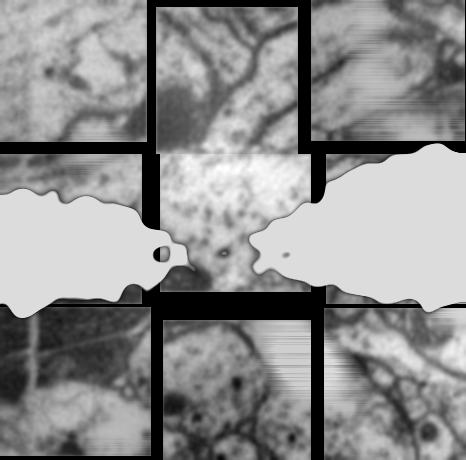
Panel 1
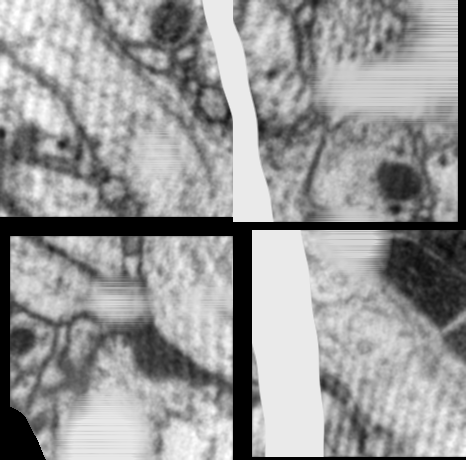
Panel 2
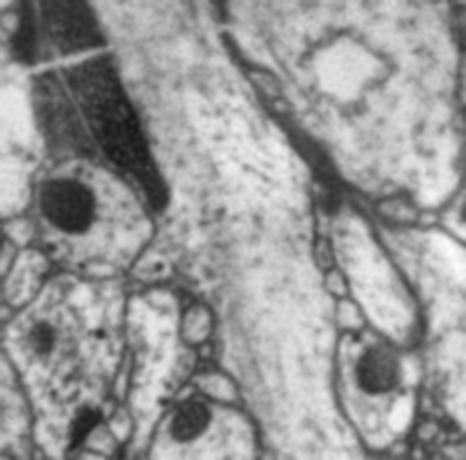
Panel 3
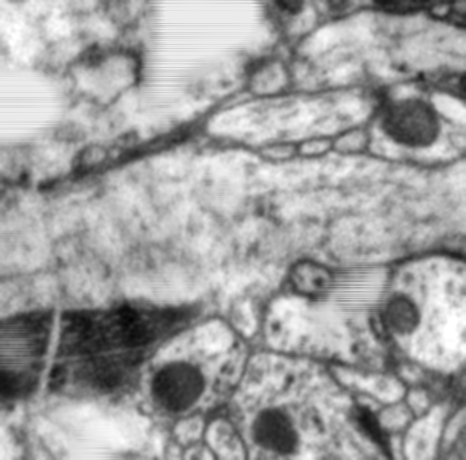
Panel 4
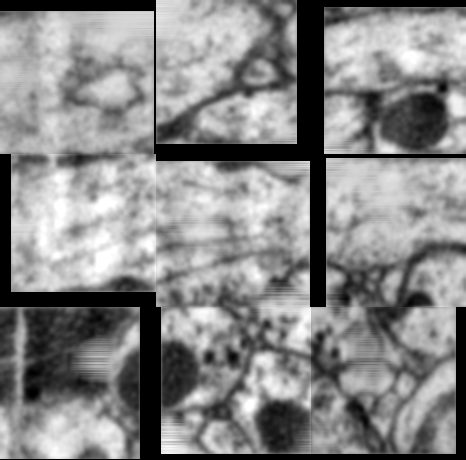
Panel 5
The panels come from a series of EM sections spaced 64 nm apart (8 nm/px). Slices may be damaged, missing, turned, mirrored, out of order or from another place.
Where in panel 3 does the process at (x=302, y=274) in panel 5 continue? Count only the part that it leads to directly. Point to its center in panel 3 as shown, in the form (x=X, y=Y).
(x=197, y=327)

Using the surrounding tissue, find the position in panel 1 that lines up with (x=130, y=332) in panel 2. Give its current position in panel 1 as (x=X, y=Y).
(x=202, y=120)

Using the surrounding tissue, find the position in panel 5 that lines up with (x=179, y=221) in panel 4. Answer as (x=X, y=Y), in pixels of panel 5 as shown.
(x=178, y=216)

